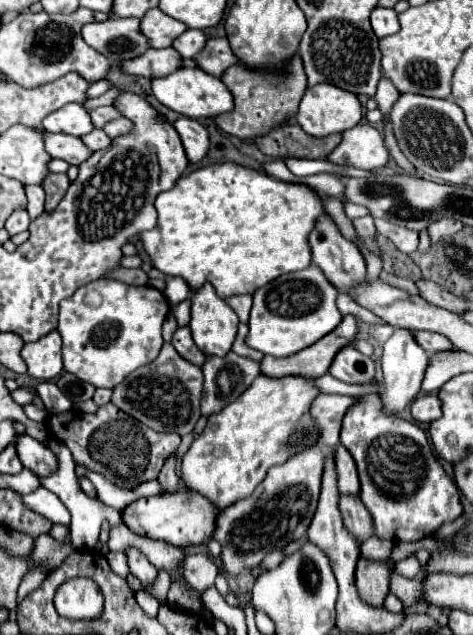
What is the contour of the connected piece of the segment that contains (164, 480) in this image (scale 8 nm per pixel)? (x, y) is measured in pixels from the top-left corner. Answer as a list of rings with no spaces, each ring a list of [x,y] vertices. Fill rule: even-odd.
[[[169,457],[157,477],[163,493],[175,493],[179,489],[179,475],[175,473],[175,457]]]

